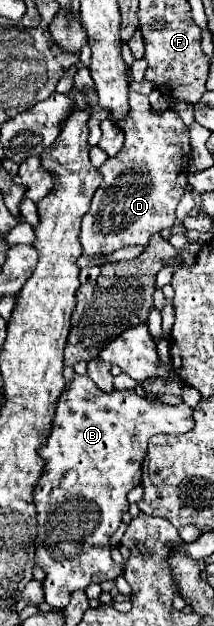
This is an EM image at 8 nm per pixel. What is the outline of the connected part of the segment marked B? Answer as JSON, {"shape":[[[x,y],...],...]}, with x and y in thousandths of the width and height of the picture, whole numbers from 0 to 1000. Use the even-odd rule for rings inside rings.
{"shape":[[[350,599],[341,612],[294,621],[257,647],[238,692],[210,711],[173,717],[173,724],[210,733],[210,746],[154,784],[182,835],[182,851],[164,864],[164,896],[220,915],[220,922],[201,925],[201,941],[220,947],[210,960],[229,966],[304,970],[341,944],[407,941],[425,931],[472,935],[481,928],[528,928],[547,919],[565,919],[565,903],[547,903],[519,893],[509,864],[565,835],[565,823],[603,810],[593,788],[659,768],[659,746],[687,708],[734,692],[855,695],[883,685],[902,685],[893,660],[902,653],[864,644],[808,650],[743,641],[687,641],[631,625],[537,625],[500,631],[472,621],[453,621],[453,615],[435,615],[435,609],[407,599]]]}

